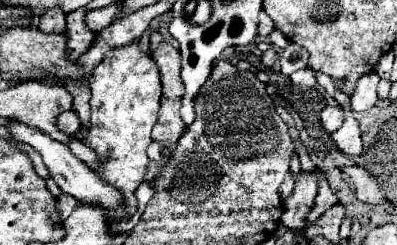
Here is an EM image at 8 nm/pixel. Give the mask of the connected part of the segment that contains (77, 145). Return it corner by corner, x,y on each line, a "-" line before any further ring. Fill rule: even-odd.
71,137
69,149
71,149
71,153
73,153
79,161
83,161
87,167
91,167
91,169
97,169
97,167
99,167
99,161
97,161
95,153
93,153
91,149
87,149
87,145
83,145
83,143
77,141
75,137

